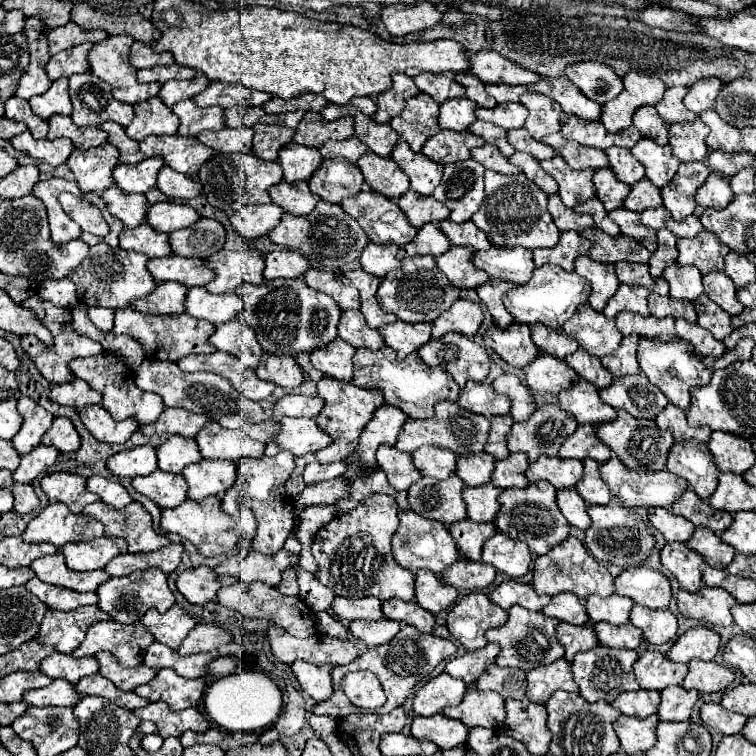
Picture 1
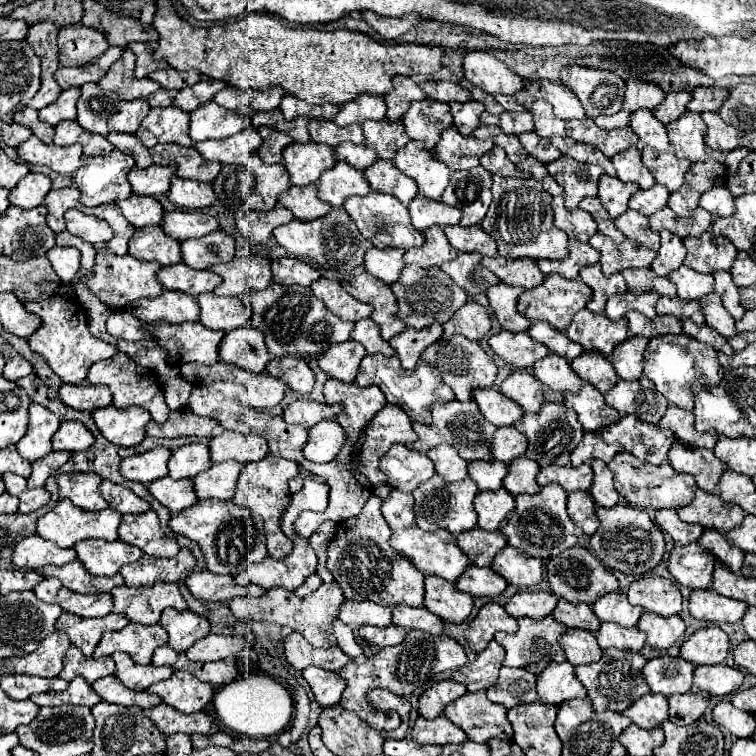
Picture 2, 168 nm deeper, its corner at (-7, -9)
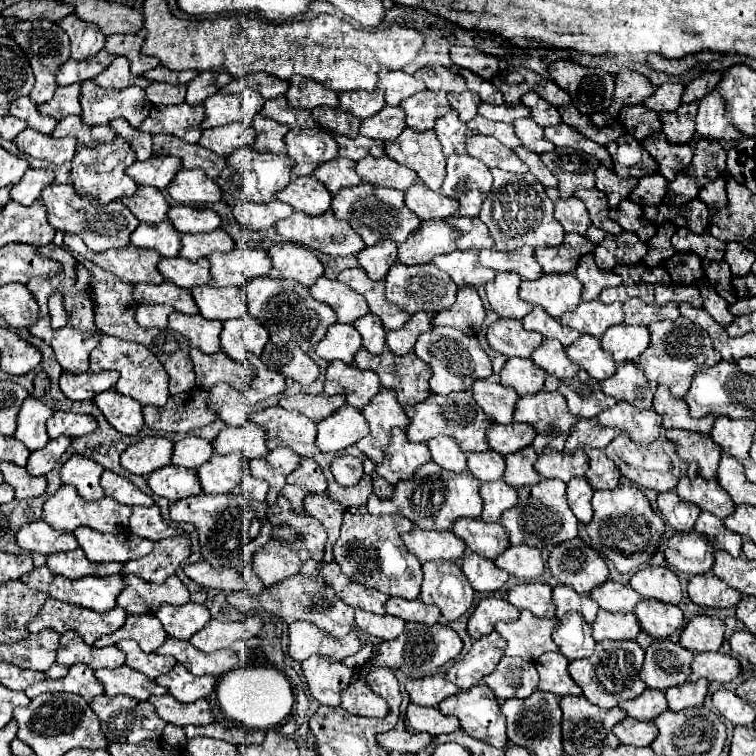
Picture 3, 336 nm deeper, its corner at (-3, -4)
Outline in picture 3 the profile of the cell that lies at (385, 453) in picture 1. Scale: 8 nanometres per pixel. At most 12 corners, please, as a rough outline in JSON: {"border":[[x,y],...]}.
{"border":[[393,431],[375,471],[389,483],[409,479],[429,463],[425,443]]}

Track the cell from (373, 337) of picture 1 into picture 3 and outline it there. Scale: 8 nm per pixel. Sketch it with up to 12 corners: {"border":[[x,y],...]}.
{"border":[[377,315],[359,317],[353,327],[363,337],[363,347],[381,355],[385,329]]}

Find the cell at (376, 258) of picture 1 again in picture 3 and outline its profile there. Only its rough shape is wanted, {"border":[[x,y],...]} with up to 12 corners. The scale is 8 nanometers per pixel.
{"border":[[379,241],[357,253],[369,279],[385,279],[397,245]]}

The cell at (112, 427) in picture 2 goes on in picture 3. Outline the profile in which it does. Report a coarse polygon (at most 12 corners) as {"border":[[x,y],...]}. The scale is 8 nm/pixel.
{"border":[[115,389],[97,395],[95,405],[123,435],[143,427],[141,405]]}

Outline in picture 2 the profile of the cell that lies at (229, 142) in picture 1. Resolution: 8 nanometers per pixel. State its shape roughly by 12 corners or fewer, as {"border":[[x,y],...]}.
{"border":[[253,126],[221,140],[197,142],[207,160],[245,164],[261,144]]}

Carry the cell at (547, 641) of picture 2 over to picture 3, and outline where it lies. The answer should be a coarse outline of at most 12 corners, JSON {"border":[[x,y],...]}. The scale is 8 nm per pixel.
{"border":[[521,611],[495,631],[507,641],[505,655],[537,661],[559,651],[551,637],[555,617]]}

